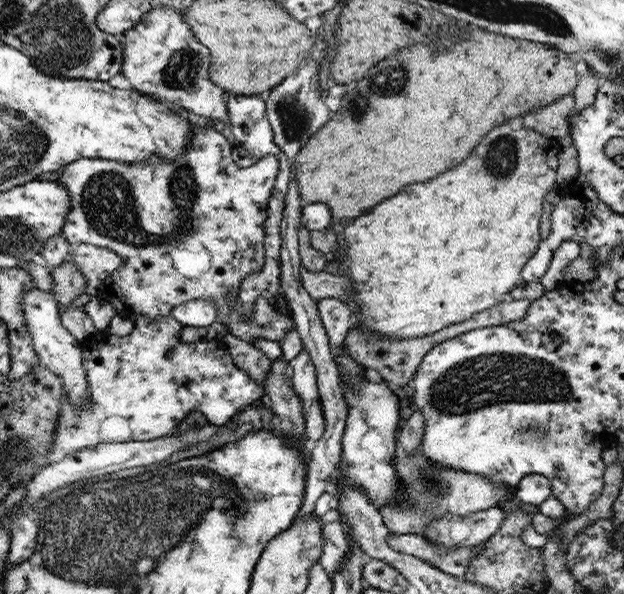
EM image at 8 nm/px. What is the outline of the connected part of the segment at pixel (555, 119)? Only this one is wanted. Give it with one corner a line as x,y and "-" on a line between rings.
569,94
548,106
531,109
521,117
518,123
543,137
561,141
568,136
567,119
575,106
574,94

